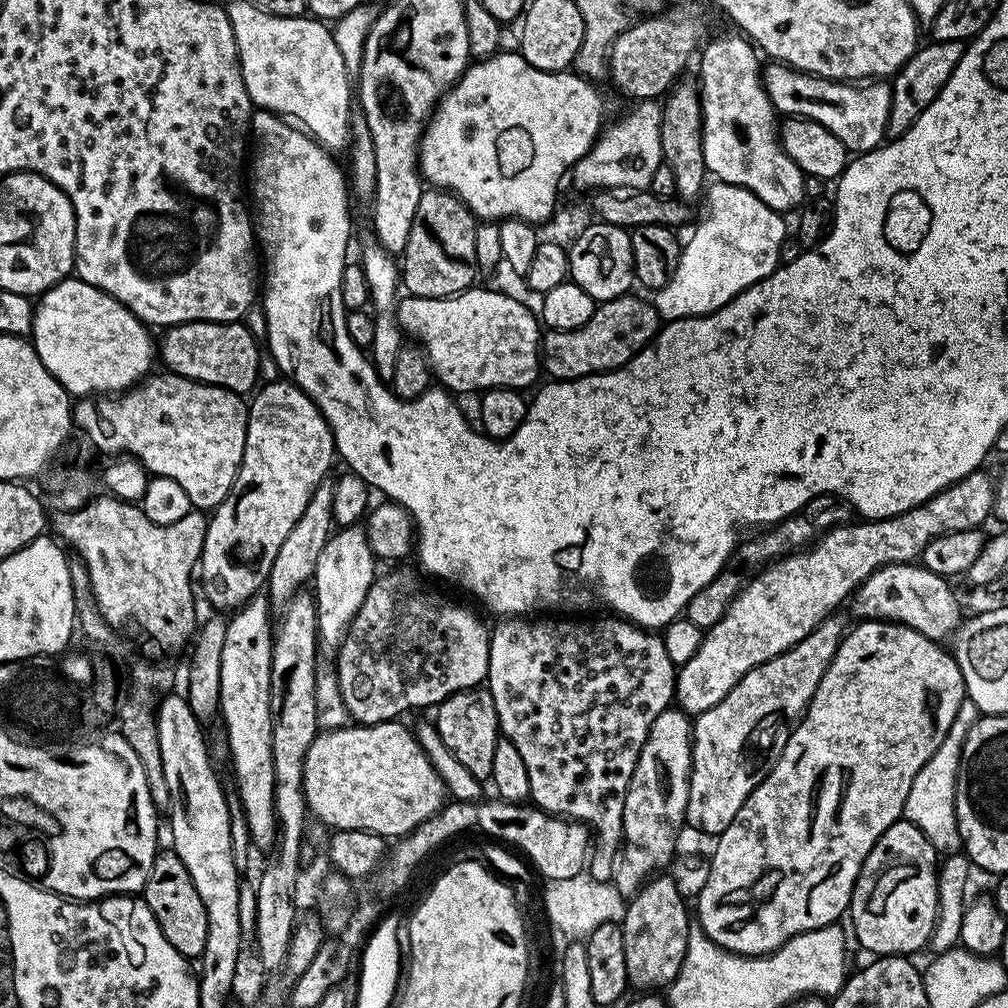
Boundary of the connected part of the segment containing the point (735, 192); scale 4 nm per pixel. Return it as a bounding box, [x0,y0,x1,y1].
[655,182,786,321]

